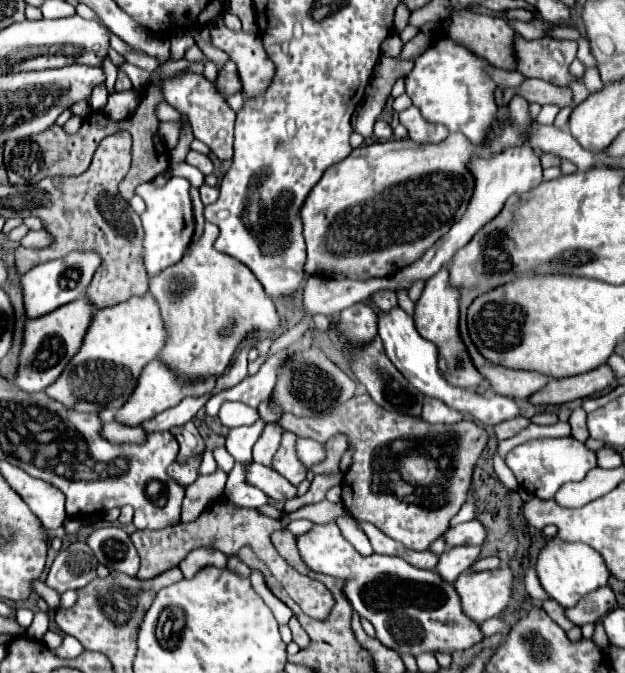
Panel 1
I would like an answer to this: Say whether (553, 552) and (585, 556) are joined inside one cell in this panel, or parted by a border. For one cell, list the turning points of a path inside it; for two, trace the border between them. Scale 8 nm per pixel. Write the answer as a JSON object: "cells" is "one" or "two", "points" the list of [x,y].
{"cells":"one","points":[[569,556]]}

